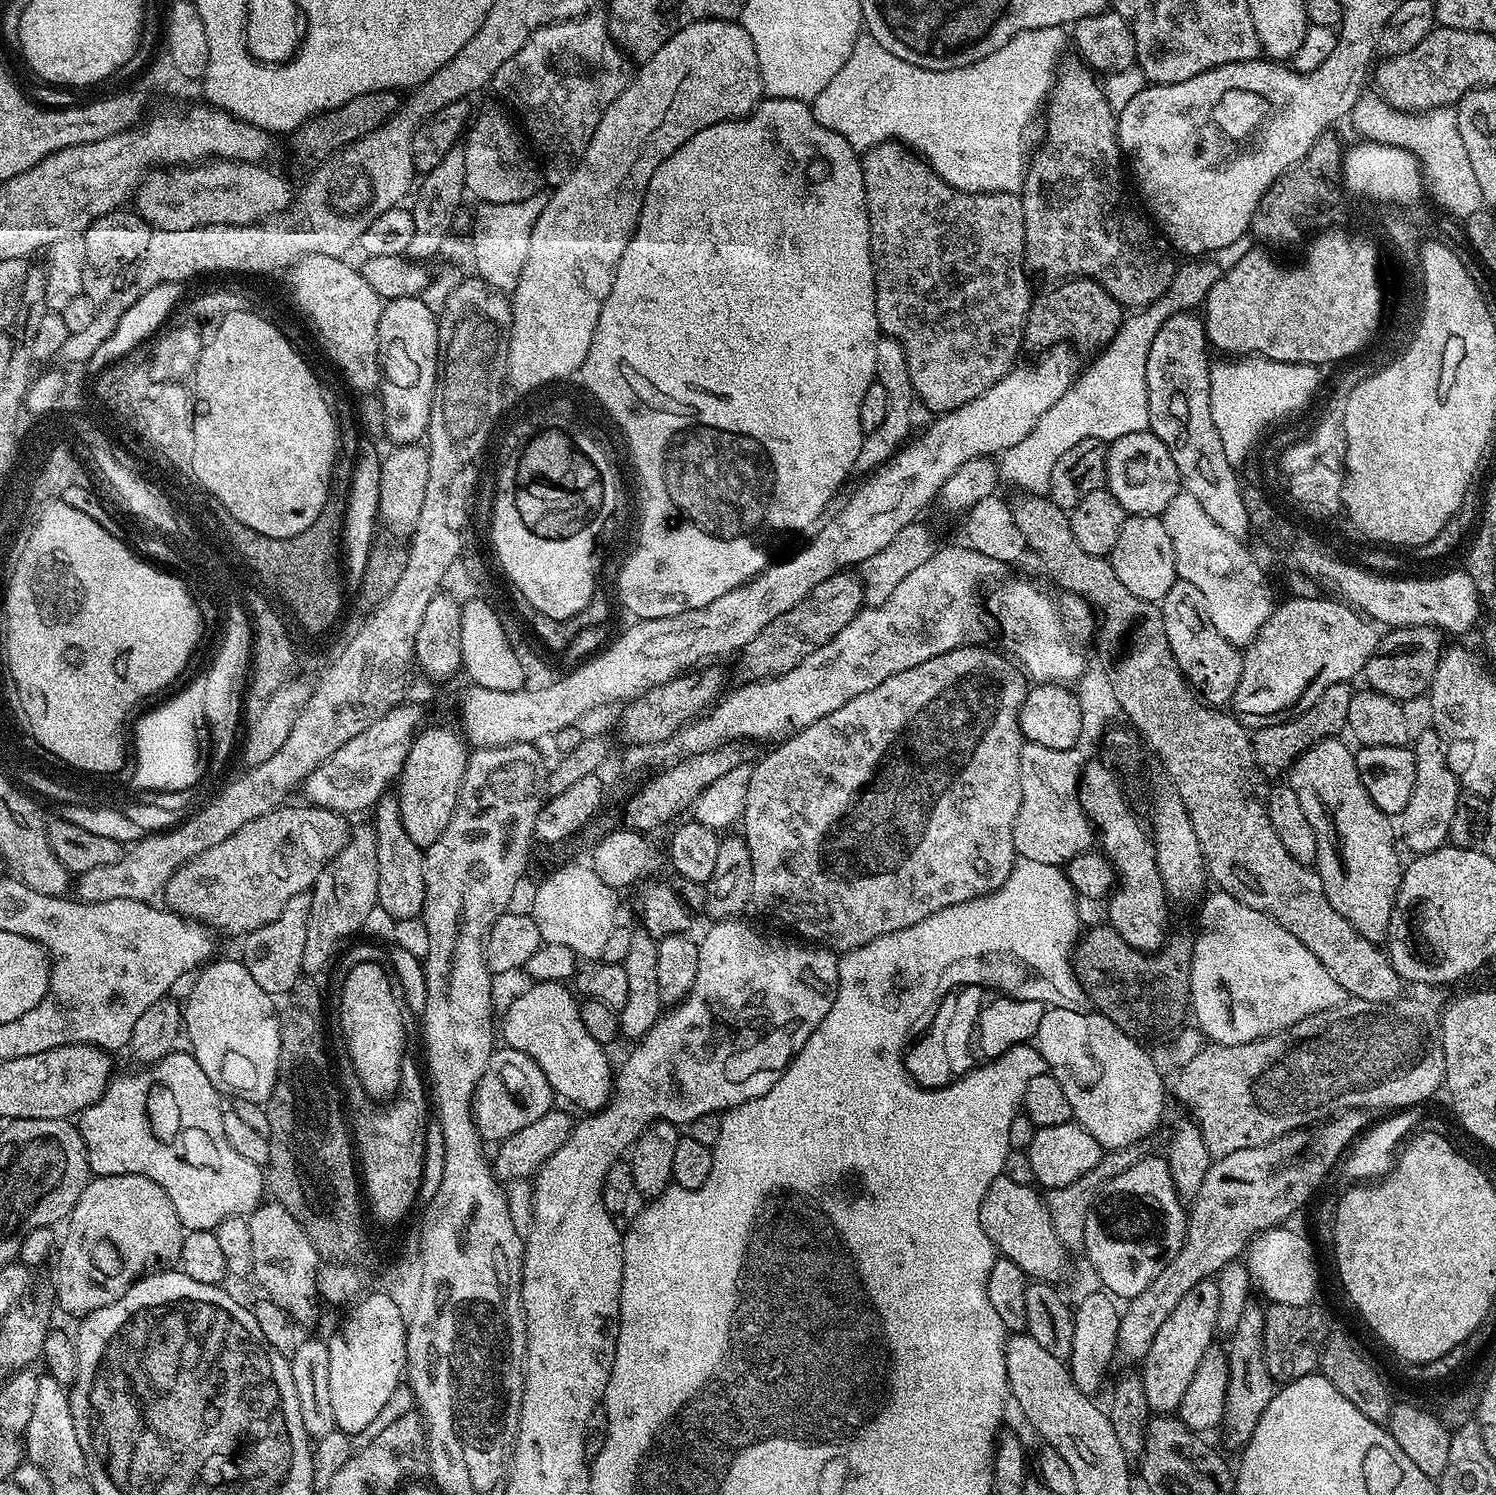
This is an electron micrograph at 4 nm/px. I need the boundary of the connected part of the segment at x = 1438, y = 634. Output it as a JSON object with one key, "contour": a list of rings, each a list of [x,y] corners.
{"contour":[[[1406,626],[1405,628],[1394,628],[1385,631],[1380,638],[1379,646],[1374,654],[1366,662],[1362,673],[1362,680],[1365,680],[1367,687],[1378,694],[1386,694],[1386,698],[1394,698],[1401,702],[1409,702],[1415,696],[1420,696],[1429,691],[1432,687],[1432,679],[1438,670],[1440,653],[1446,647],[1445,633],[1435,626]]]}

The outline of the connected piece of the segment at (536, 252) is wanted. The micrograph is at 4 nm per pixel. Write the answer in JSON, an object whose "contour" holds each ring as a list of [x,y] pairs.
{"contour":[[[699,20],[693,24],[687,24],[682,30],[678,30],[650,59],[643,61],[635,69],[634,75],[629,79],[628,85],[622,90],[619,98],[612,103],[602,114],[602,122],[598,122],[598,130],[594,130],[594,138],[590,138],[590,146],[586,146],[586,154],[576,163],[576,169],[562,183],[551,189],[546,208],[538,214],[534,222],[533,234],[530,237],[530,250],[526,257],[526,264],[522,267],[521,277],[518,278],[517,288],[510,294],[512,305],[512,337],[508,343],[508,375],[507,383],[512,384],[520,392],[532,392],[543,384],[552,384],[555,380],[564,380],[567,376],[575,377],[580,367],[584,364],[586,354],[590,350],[590,342],[594,338],[594,330],[598,326],[598,318],[602,314],[602,306],[612,289],[612,283],[616,277],[616,267],[630,242],[630,238],[636,232],[640,221],[640,211],[646,198],[646,190],[650,186],[650,178],[678,146],[682,146],[698,130],[706,130],[706,126],[714,126],[718,122],[727,120],[739,120],[751,113],[752,109],[762,99],[760,87],[760,67],[758,66],[758,54],[754,54],[754,42],[750,42],[750,34],[736,20]]]}

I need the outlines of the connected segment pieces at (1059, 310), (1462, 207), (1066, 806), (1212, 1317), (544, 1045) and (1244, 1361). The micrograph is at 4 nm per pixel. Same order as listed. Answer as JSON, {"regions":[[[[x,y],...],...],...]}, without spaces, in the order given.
{"regions":[[[[1077,276],[1049,288],[1052,288],[1049,292],[1044,292],[1041,296],[1039,293],[1033,299],[1028,311],[1024,327],[1024,344],[1027,347],[1043,350],[1071,342],[1081,349],[1099,350],[1111,342],[1120,328],[1122,305],[1103,286],[1086,276]]],[[[1365,91],[1353,106],[1350,121],[1356,127],[1357,137],[1374,143],[1389,144],[1408,150],[1417,157],[1423,168],[1423,175],[1430,178],[1437,188],[1440,202],[1459,213],[1472,212],[1480,203],[1480,189],[1476,177],[1469,168],[1465,156],[1466,145],[1458,132],[1458,118],[1455,107],[1431,108],[1425,112],[1408,112],[1388,103],[1375,91]]],[[[1027,742],[1020,747],[1022,802],[1012,827],[1019,859],[1064,866],[1093,847],[1094,825],[1080,805],[1080,774],[1086,763],[1080,751],[1079,747],[1050,750]]],[[[1209,1278],[1200,1280],[1198,1286],[1190,1294],[1186,1294],[1186,1298],[1178,1302],[1178,1306],[1174,1306],[1170,1318],[1162,1322],[1142,1361],[1146,1402],[1153,1413],[1172,1414],[1179,1409],[1182,1394],[1186,1394],[1186,1386],[1190,1386],[1190,1378],[1194,1378],[1202,1354],[1213,1345],[1212,1335],[1217,1335],[1218,1332],[1217,1318],[1218,1286],[1215,1279]]],[[[554,980],[532,982],[528,986],[521,996],[513,998],[512,1005],[504,1012],[503,1043],[522,1050],[522,1054],[530,1054],[542,1074],[546,1074],[546,1082],[550,1082],[557,1097],[565,1096],[589,1114],[599,1112],[613,1099],[612,1064],[604,1053],[605,1045],[590,1038],[582,1022],[580,1004],[567,983]]],[[[1250,1302],[1242,1310],[1242,1318],[1238,1318],[1238,1326],[1230,1334],[1226,1351],[1228,1354],[1228,1389],[1224,1403],[1222,1433],[1224,1440],[1235,1450],[1243,1449],[1254,1434],[1254,1426],[1258,1426],[1258,1418],[1270,1406],[1273,1396],[1278,1391],[1277,1381],[1273,1380],[1270,1370],[1266,1370],[1266,1354],[1264,1353],[1264,1308]]]]}

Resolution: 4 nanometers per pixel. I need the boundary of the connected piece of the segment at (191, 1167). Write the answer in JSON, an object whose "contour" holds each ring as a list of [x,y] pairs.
{"contour":[[[180,1051],[169,1052],[157,1064],[150,1064],[136,1070],[140,1072],[134,1073],[133,1076],[113,1075],[108,1082],[108,1088],[102,1094],[102,1098],[98,1098],[98,1102],[94,1102],[89,1108],[79,1113],[78,1127],[82,1134],[82,1142],[86,1146],[88,1167],[93,1177],[138,1174],[150,1178],[154,1182],[158,1182],[158,1186],[162,1186],[162,1190],[166,1190],[166,1198],[170,1198],[170,1202],[174,1202],[174,1214],[178,1214],[184,1229],[188,1232],[211,1232],[226,1218],[231,1216],[247,1217],[260,1207],[266,1196],[266,1172],[261,1165],[249,1162],[247,1158],[242,1158],[242,1154],[237,1154],[234,1151],[234,1146],[230,1146],[230,1142],[226,1142],[226,1134],[222,1130],[222,1118],[225,1109],[220,1108],[221,1093],[217,1092],[215,1086],[210,1082],[210,1078],[206,1078],[206,1073],[202,1071],[202,1066],[198,1066],[198,1062],[193,1058],[191,1051]]]}

